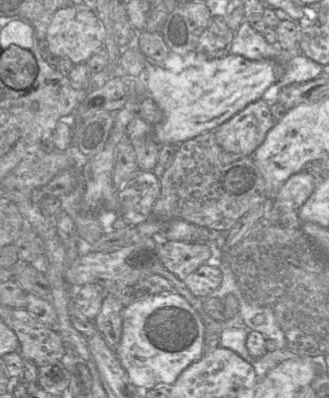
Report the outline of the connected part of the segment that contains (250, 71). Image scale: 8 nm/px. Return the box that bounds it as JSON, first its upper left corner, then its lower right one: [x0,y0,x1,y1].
[144,54,281,144]

